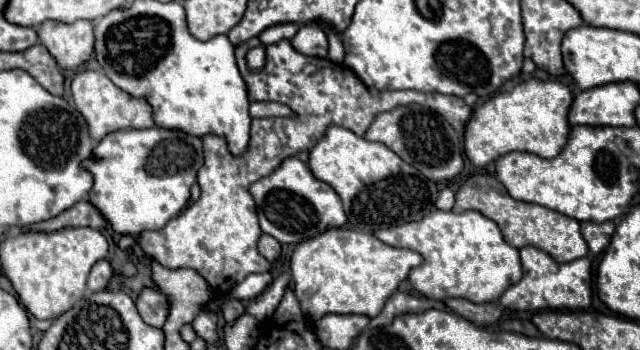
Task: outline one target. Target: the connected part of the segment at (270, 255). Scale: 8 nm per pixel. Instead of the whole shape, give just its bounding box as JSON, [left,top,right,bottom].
[259,234,281,262]

